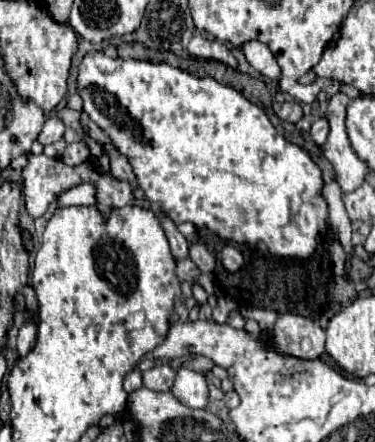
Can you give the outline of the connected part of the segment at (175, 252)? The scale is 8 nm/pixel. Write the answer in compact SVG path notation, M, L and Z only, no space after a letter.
M168 228L168 230L166 230L166 236L168 236L170 248L172 248L172 256L174 256L176 260L186 260L186 258L188 258L188 242L186 242L186 238L178 232L178 228Z

